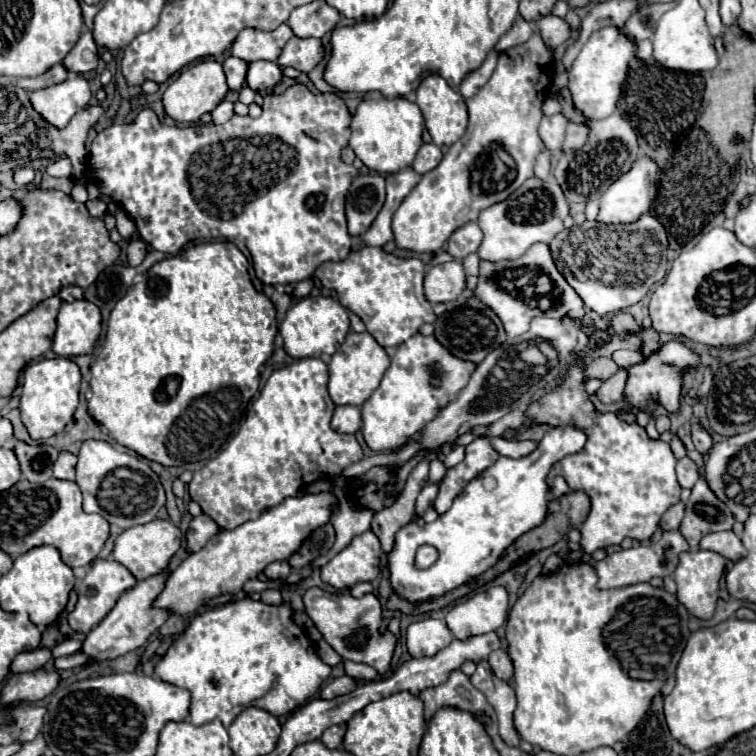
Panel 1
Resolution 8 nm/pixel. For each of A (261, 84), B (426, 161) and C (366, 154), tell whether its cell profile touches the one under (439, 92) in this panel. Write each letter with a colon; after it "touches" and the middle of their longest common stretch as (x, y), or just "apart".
A: apart
B: touches (437, 145)
C: touches (421, 111)

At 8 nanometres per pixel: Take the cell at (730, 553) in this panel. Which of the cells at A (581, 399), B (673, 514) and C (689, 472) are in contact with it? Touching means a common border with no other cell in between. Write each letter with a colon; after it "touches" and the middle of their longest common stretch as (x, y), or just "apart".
A: apart
B: apart
C: apart

